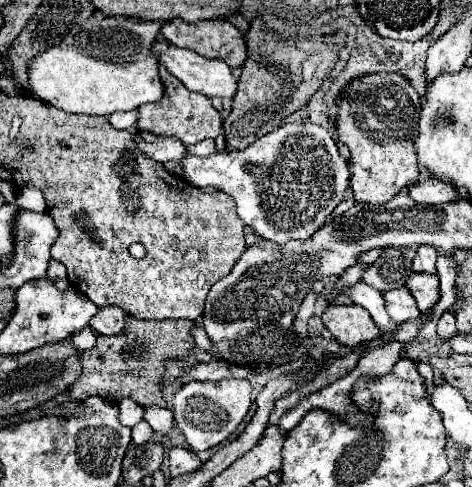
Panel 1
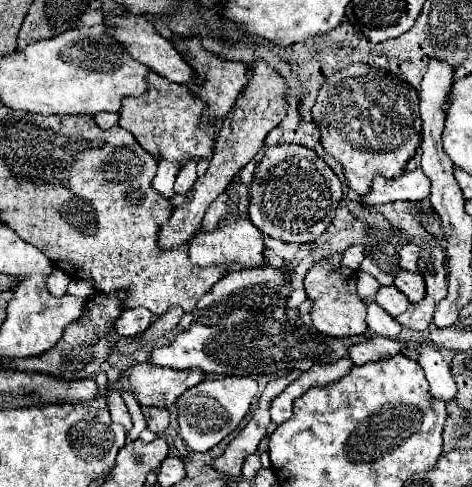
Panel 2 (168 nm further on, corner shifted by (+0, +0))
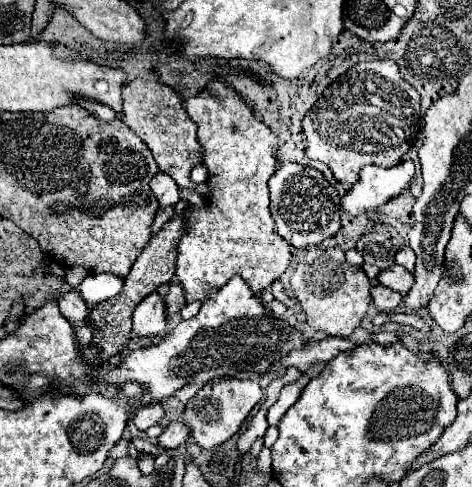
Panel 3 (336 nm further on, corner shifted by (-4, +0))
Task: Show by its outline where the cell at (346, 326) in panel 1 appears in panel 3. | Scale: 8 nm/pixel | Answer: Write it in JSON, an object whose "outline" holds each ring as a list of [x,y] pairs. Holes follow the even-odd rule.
{"outline":[[[341,248],[309,250],[297,264],[291,276],[291,286],[295,290],[295,298],[307,314],[307,324],[327,336],[349,336],[361,324],[361,318],[371,304],[369,278],[361,268],[345,262],[345,252]]]}

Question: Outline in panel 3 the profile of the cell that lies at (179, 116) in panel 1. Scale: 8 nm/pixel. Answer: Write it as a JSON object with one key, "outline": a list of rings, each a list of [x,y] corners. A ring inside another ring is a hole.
{"outline":[[[133,80],[123,86],[123,116],[121,120],[149,146],[161,172],[169,174],[179,186],[198,194],[211,194],[207,183],[194,184],[189,178],[193,166],[203,160],[203,148],[197,140],[197,126],[183,108],[181,96],[167,84]]]}

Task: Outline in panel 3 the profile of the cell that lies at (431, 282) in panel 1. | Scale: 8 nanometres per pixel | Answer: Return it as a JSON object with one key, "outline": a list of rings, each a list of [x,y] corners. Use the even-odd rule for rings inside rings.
{"outline":[[[395,264],[391,270],[383,270],[377,280],[379,280],[379,284],[383,284],[383,286],[395,290],[395,292],[401,292],[403,296],[405,296],[405,294],[413,288],[413,284],[415,284],[413,274],[407,272],[403,266],[397,266],[397,264]]]}

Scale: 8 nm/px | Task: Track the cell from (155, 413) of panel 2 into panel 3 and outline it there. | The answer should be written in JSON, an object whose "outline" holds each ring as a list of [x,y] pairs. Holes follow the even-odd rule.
{"outline":[[[149,404],[149,406],[143,406],[137,410],[133,422],[139,430],[147,430],[147,428],[159,424],[163,420],[163,416],[165,416],[165,410],[161,404]]]}

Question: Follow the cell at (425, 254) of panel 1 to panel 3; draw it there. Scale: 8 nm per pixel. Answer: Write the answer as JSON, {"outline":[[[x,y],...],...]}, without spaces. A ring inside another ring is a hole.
{"outline":[[[409,246],[401,248],[401,250],[397,252],[397,256],[395,256],[395,262],[397,262],[399,266],[407,268],[409,272],[413,272],[413,268],[415,268],[415,252],[413,252]]]}

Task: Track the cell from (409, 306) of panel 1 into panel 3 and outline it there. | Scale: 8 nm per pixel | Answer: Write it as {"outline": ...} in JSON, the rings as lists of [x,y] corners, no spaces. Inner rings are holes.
{"outline":[[[373,286],[371,288],[371,298],[373,298],[373,304],[377,306],[377,310],[381,312],[393,312],[399,304],[401,304],[401,294],[399,292],[393,292],[391,288],[387,286]]]}

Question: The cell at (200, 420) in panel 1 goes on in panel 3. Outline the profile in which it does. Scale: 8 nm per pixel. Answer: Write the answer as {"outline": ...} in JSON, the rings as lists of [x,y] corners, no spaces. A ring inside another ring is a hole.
{"outline":[[[219,378],[203,384],[197,394],[187,402],[183,412],[183,424],[191,430],[191,438],[201,448],[215,448],[229,440],[239,428],[253,406],[261,400],[259,380],[237,380],[237,378]]]}

